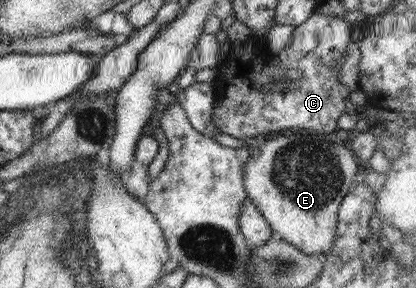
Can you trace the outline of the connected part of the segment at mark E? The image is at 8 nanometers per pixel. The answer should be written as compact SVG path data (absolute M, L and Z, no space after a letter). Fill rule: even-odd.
M291 132L277 134L273 137L263 141L259 147L256 147L254 157L250 156L242 167L242 182L247 192L248 198L257 206L257 209L264 215L266 222L274 231L273 237L275 239L284 239L286 242L292 243L295 247L301 248L306 254L325 254L333 247L333 240L336 236L338 226L338 209L341 205L342 199L349 191L349 188L355 182L355 175L359 169L359 159L356 153L348 146L347 143L336 141L332 137L321 134L311 135L311 137L304 138L300 135L295 135Z

